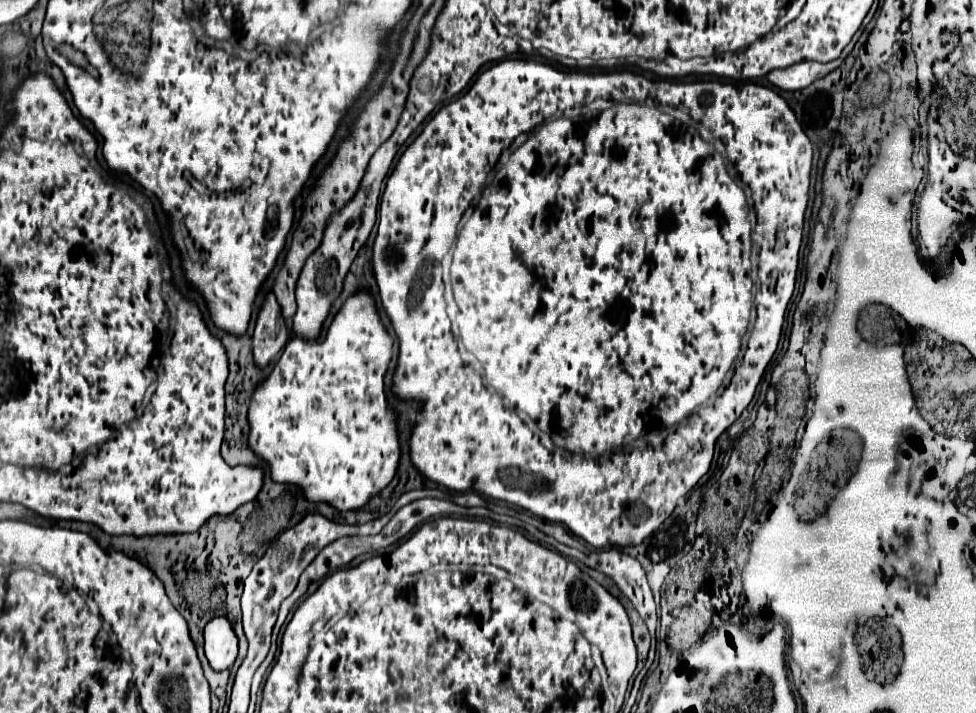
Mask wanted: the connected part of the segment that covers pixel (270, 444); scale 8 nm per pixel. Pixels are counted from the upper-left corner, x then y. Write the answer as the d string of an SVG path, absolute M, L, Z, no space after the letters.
M360 289L356 291L352 297L348 297L344 301L344 305L340 307L340 311L334 315L324 339L320 341L304 341L300 337L294 337L286 343L284 351L278 359L278 363L274 365L272 373L266 377L266 381L254 389L250 405L248 405L248 447L268 465L270 471L270 479L274 483L284 483L284 485L296 485L302 489L304 499L312 501L312 503L328 503L330 507L338 509L338 511L356 511L360 507L364 507L372 497L378 497L382 493L384 487L390 485L390 481L394 479L396 471L398 471L398 461L400 461L400 441L398 441L398 413L392 409L392 405L386 401L386 393L384 393L384 375L390 367L390 359L392 359L392 345L394 339L390 337L390 333L386 331L376 301L372 297L372 293L368 289Z

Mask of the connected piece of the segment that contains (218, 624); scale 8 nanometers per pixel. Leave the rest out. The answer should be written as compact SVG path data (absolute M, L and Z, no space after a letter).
M214 617L204 627L204 651L214 671L232 667L238 655L238 639L226 617Z

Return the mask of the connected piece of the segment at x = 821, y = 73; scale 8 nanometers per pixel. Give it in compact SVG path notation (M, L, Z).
M844 51L844 55L840 59L836 59L832 63L826 63L826 65L816 63L816 61L800 61L798 65L790 65L786 69L774 69L766 77L772 85L776 85L782 91L798 91L798 89L808 87L816 79L826 77L832 69L836 69L846 59L846 53L848 51Z

